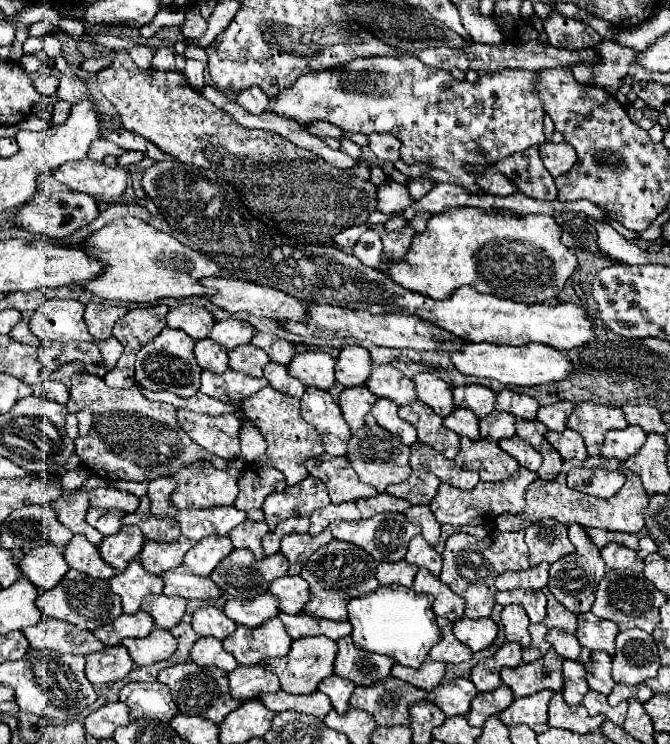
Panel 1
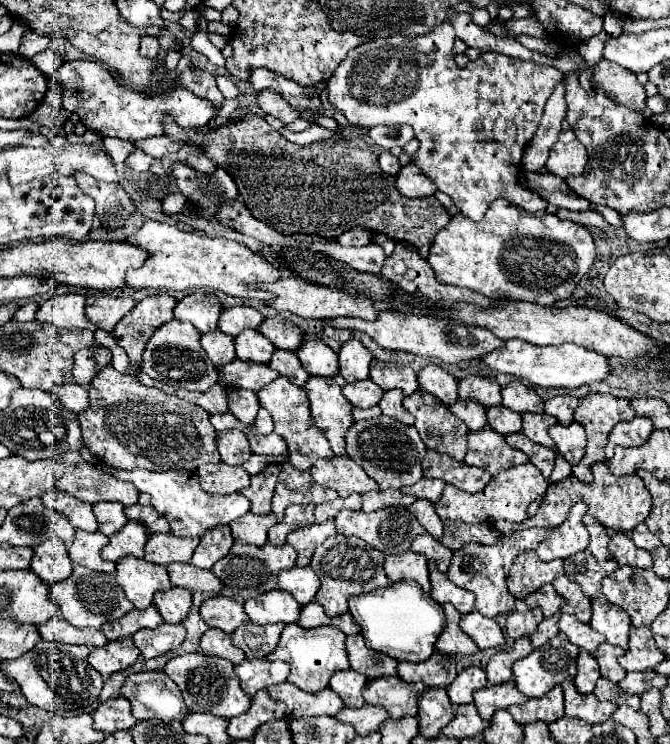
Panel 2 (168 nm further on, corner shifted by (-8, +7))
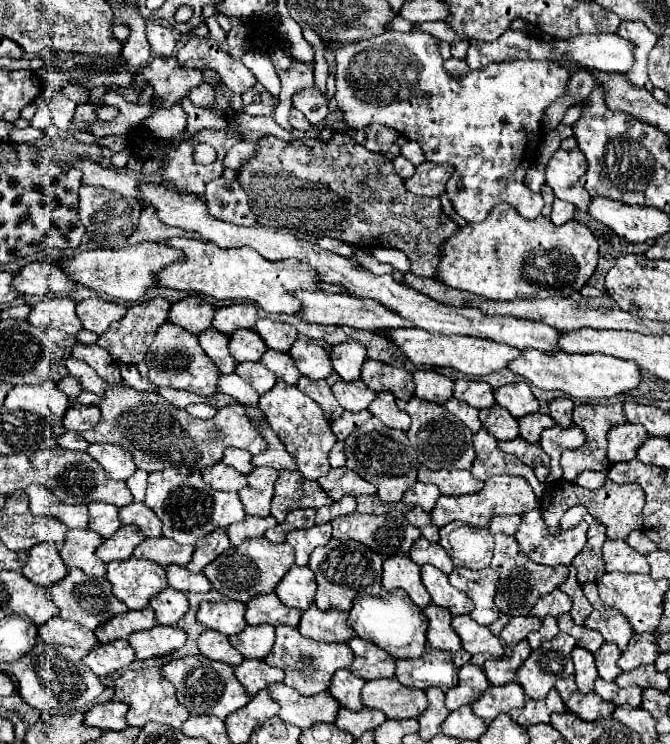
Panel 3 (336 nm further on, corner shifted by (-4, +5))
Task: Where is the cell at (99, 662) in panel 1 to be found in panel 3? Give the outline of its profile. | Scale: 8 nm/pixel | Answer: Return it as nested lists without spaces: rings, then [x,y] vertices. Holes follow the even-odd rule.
[[[114,640],[108,644],[98,644],[84,658],[84,664],[96,676],[108,676],[116,670],[122,670],[134,662],[134,650],[128,640]]]

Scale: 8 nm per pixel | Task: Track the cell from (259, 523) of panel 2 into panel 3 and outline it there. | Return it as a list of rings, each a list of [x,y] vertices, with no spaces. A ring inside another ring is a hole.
[[[246,516],[242,522],[232,524],[226,528],[232,546],[242,544],[248,538],[260,538],[268,528],[276,526],[276,520],[272,516],[266,518],[258,518],[258,516]]]

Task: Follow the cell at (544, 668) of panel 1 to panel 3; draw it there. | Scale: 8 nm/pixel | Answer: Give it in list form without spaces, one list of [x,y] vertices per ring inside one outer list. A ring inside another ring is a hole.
[[[560,632],[554,640],[548,640],[532,650],[528,660],[518,668],[518,682],[528,698],[544,700],[556,680],[574,674],[570,656],[574,646],[574,638]]]

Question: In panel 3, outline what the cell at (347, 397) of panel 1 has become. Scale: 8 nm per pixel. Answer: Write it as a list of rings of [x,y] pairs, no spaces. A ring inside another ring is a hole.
[[[340,380],[332,386],[332,392],[338,398],[340,406],[348,412],[366,410],[368,404],[376,398],[376,392],[370,390],[362,380],[354,380],[354,382]]]

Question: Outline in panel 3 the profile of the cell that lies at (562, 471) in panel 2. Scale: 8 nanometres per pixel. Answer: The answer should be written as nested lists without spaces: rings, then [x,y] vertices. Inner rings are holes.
[[[534,412],[534,414],[528,414],[528,416],[520,418],[518,424],[520,424],[520,438],[536,444],[540,440],[542,430],[554,426],[556,422],[552,422],[552,418],[546,412]]]

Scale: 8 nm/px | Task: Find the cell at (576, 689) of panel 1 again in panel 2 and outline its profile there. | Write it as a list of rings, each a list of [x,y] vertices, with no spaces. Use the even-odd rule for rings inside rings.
[[[580,650],[578,654],[578,674],[574,678],[574,684],[576,684],[576,690],[580,694],[590,694],[594,690],[594,684],[596,680],[600,678],[600,672],[598,672],[598,664],[596,660],[592,658],[592,654]]]

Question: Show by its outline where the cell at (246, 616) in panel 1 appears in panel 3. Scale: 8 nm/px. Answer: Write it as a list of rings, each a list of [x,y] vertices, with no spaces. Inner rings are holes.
[[[264,594],[260,598],[252,598],[252,602],[246,604],[246,622],[250,626],[260,626],[260,624],[298,626],[300,616],[302,610],[282,604],[276,594]]]

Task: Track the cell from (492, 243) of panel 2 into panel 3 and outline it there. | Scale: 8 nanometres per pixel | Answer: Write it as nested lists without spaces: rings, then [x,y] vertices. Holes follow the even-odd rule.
[[[498,204],[484,222],[468,224],[442,246],[438,278],[456,290],[466,290],[490,300],[516,300],[516,298],[550,298],[572,296],[584,288],[598,264],[598,242],[586,224],[576,220],[564,226],[554,226],[550,218],[538,216],[536,220],[522,218],[512,206]]]

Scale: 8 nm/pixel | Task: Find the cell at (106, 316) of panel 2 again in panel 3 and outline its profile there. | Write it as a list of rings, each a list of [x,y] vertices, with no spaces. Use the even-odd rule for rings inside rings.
[[[88,298],[76,306],[76,316],[82,326],[90,332],[104,334],[114,320],[120,320],[126,314],[126,306],[106,302],[102,298]]]

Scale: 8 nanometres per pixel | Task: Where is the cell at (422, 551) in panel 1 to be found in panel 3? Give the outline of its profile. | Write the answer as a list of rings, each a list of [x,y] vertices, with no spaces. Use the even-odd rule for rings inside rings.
[[[422,536],[412,544],[412,548],[410,548],[410,558],[412,558],[418,566],[422,566],[422,564],[432,564],[432,566],[436,566],[438,570],[442,570],[444,574],[450,574],[452,568],[454,568],[452,560],[450,560],[450,556],[444,552],[444,548],[442,548],[440,544],[428,542],[428,540],[422,538]]]

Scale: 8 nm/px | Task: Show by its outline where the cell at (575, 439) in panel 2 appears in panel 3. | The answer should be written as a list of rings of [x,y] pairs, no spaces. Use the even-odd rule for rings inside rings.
[[[552,426],[542,432],[540,446],[546,450],[546,454],[552,458],[550,460],[550,472],[546,476],[548,482],[560,480],[562,478],[562,468],[560,468],[560,454],[568,448],[580,448],[586,442],[586,434],[578,426],[570,428],[560,428]]]

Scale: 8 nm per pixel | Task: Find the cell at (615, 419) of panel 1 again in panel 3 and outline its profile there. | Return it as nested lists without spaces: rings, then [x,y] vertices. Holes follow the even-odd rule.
[[[622,402],[608,404],[608,406],[578,404],[574,408],[572,418],[574,418],[574,424],[584,430],[586,442],[580,448],[566,450],[562,454],[560,466],[564,470],[564,480],[570,480],[570,464],[582,464],[584,470],[604,470],[604,468],[608,468],[606,434],[608,434],[610,428],[626,422]]]

